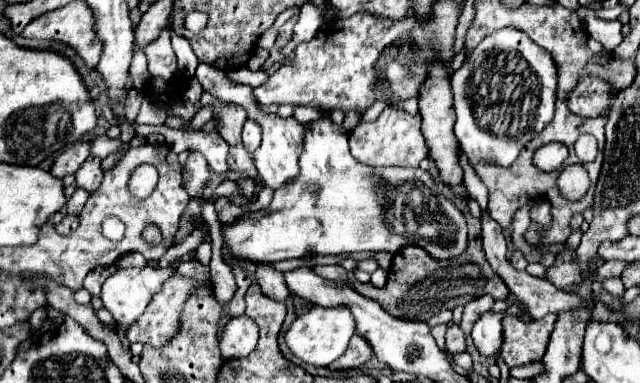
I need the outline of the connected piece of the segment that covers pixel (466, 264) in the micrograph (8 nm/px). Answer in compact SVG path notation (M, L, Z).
M470 232L470 244L464 254L450 258L450 260L434 260L430 258L422 248L418 246L406 246L400 252L394 254L392 260L392 270L388 272L388 282L382 288L376 288L374 284L362 284L354 278L352 272L344 270L342 266L314 266L312 272L316 272L322 278L328 280L340 280L350 284L352 288L360 290L362 296L378 300L378 304L390 312L396 318L404 320L422 320L426 322L440 310L454 310L458 304L468 304L470 300L484 296L484 294L494 294L496 300L506 300L510 290L494 274L490 264L486 262L482 254L482 238L480 232Z

